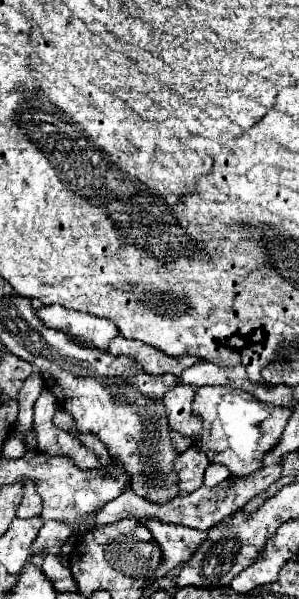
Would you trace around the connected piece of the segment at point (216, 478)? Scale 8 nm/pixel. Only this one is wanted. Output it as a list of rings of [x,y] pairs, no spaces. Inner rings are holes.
[[[210,463],[210,465],[206,467],[206,473],[204,473],[204,485],[214,487],[214,485],[222,483],[228,475],[230,475],[230,471],[228,471],[224,465],[214,465],[214,463]]]

